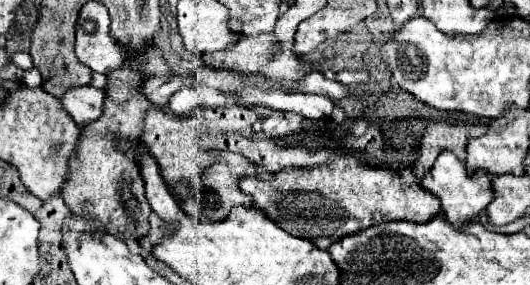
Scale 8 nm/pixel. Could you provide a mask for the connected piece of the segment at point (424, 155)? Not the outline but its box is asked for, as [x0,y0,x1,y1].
[412,120,486,178]

